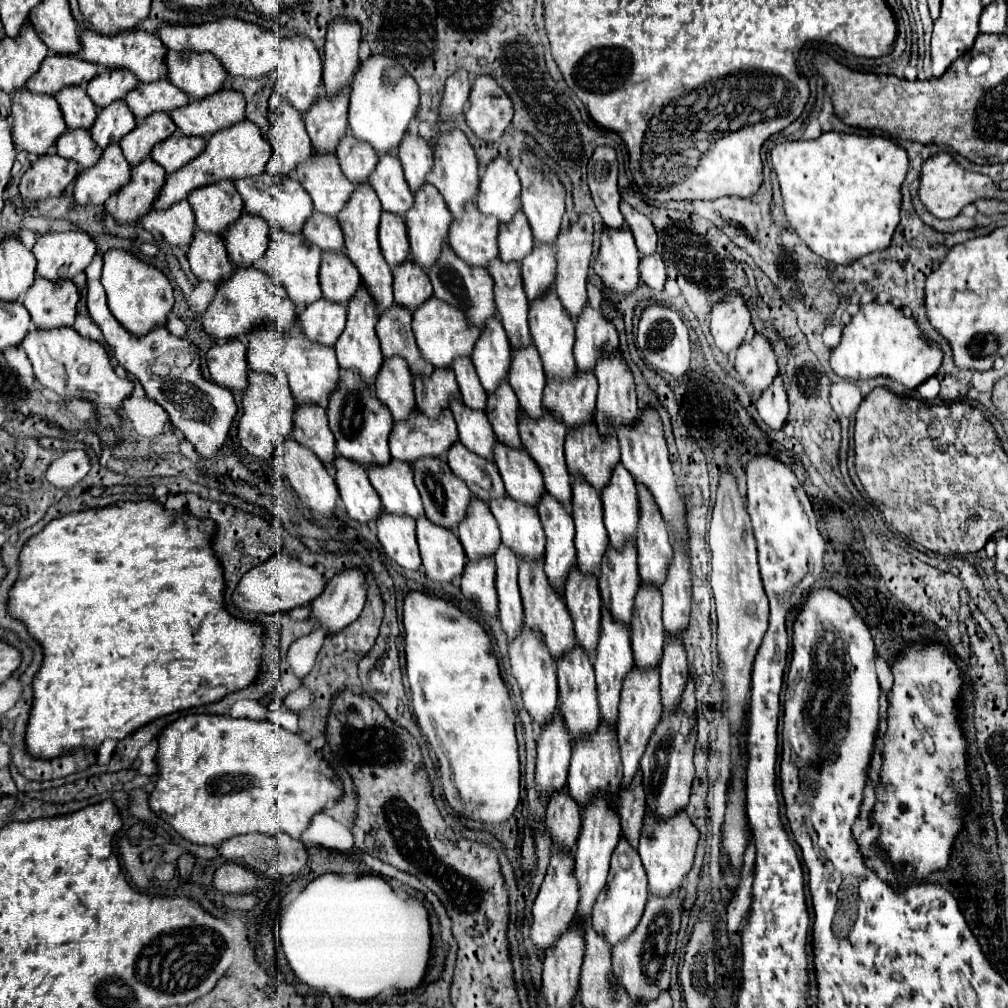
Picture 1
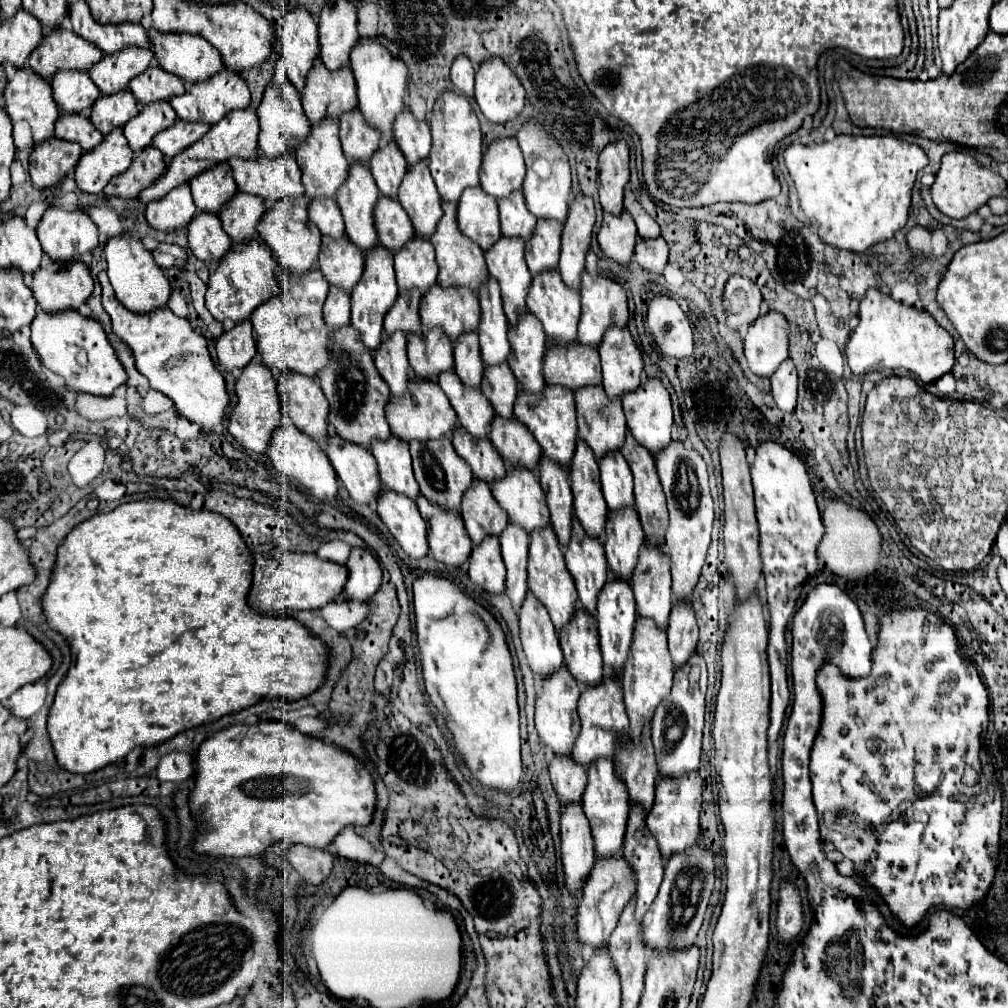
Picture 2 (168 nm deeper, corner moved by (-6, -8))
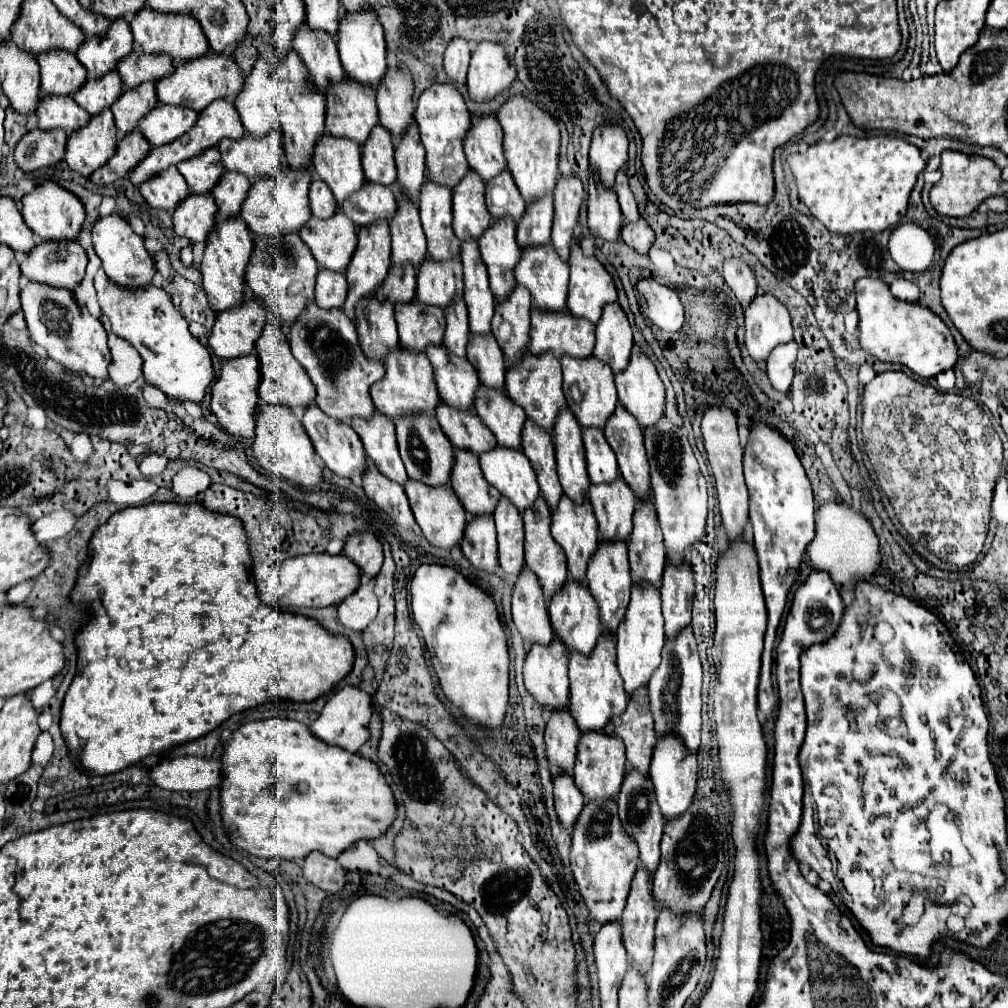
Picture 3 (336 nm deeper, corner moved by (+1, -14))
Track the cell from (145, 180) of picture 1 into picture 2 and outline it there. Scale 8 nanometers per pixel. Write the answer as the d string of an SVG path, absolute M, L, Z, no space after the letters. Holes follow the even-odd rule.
M148 146L134 156L132 166L124 174L114 176L114 180L108 182L104 194L108 198L134 200L140 196L142 188L154 184L154 180L158 180L162 174L166 174L166 162L162 158L162 152Z

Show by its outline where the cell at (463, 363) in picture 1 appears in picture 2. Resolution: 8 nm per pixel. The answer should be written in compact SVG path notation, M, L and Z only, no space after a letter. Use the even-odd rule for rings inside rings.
M468 332L458 340L458 344L454 344L454 372L464 386L480 388L484 364L480 360L478 334Z

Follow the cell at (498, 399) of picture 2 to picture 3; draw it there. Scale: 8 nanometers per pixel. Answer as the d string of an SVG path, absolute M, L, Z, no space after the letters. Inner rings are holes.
M469 334L467 360L477 368L481 384L491 388L505 386L505 362L493 334L487 338L475 338L475 334Z

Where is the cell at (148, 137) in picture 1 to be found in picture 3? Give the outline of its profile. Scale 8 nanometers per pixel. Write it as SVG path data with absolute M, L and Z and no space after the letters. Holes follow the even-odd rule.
M145 82L143 86L135 86L135 90L125 90L117 102L111 106L111 112L115 116L117 134L125 136L133 130L137 130L137 122L155 108L157 96L155 96L155 84Z

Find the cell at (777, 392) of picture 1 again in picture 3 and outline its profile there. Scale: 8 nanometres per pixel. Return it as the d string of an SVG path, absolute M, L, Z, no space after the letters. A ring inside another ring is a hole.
M791 340L787 344L779 344L767 358L767 374L775 390L787 392L793 380L793 368L797 360L797 344Z

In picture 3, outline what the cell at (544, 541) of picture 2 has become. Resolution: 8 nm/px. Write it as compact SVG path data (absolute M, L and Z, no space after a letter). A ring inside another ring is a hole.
M543 496L535 500L535 506L523 512L523 522L525 522L525 564L537 574L545 590L545 598L549 600L555 592L559 592L559 588L567 580L567 562L563 558L563 548L551 538L551 532L549 532L551 510L547 510L547 502Z

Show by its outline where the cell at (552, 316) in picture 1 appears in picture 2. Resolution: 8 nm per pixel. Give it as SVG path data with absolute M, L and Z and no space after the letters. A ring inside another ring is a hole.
M558 270L542 272L542 274L532 278L532 288L528 292L526 306L542 322L544 332L546 332L546 340L552 346L576 344L576 326L578 326L578 320L580 320L580 294L570 290L562 282Z

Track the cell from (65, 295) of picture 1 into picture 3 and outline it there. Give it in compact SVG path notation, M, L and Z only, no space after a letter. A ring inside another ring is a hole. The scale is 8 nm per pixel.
M79 240L75 242L39 242L21 264L21 272L33 280L73 290L85 276L89 258Z

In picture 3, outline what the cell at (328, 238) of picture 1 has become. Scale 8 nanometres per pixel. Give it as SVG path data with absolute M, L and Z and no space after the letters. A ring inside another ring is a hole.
M313 178L313 182L311 182L309 200L311 200L313 216L329 218L337 212L337 202L335 202L335 196L331 194L331 188L327 184L323 184L323 180L319 180L319 178Z

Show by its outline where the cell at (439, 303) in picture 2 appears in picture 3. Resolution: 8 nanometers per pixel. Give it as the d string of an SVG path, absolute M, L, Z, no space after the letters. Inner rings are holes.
M427 256L427 262L419 266L417 270L417 300L425 304L435 304L441 308L447 308L451 302L455 302L463 294L463 274L461 274L461 258L455 258L455 262L431 262Z

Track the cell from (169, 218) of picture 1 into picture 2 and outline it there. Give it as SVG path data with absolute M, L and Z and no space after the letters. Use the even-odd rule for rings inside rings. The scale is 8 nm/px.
M182 184L168 192L162 200L148 204L146 220L148 226L162 232L176 232L184 230L190 218L196 216L196 206L192 202L190 186Z

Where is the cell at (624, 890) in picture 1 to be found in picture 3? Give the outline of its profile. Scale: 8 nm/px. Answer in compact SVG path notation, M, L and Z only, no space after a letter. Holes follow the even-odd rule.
M627 770L623 786L621 786L619 794L617 794L617 804L619 804L619 818L621 818L623 826L625 826L625 830L639 844L641 866L647 868L653 874L657 864L659 864L659 856L661 856L659 844L661 844L661 836L663 836L665 818L663 818L663 814L659 810L659 804L655 802L655 790L653 790L653 782L651 782L649 774L639 774L639 770Z

